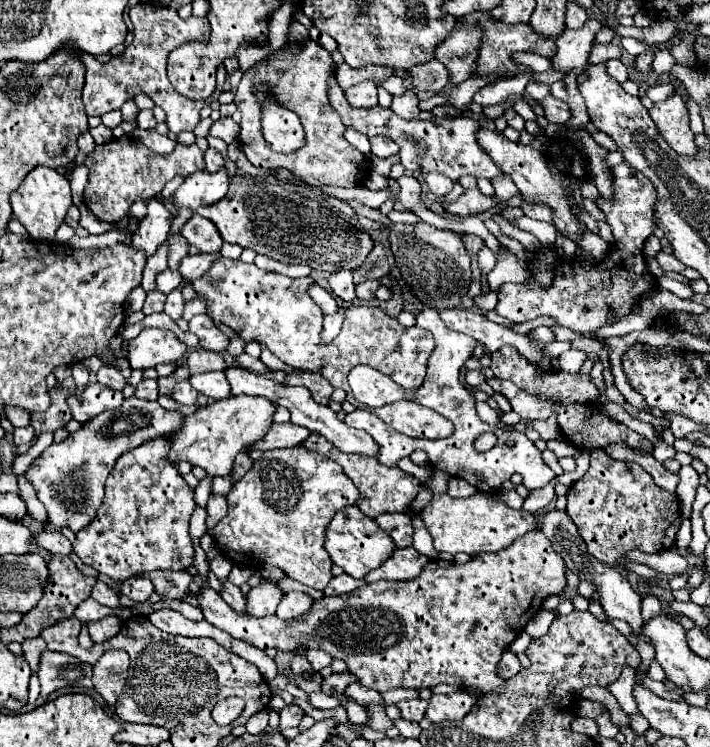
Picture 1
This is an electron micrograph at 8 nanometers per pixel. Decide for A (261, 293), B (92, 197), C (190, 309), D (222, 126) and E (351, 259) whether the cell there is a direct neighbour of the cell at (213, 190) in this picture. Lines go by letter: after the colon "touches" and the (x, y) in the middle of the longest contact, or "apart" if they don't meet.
A: apart
B: touches (195, 172)
C: apart
D: apart
E: touches (218, 199)

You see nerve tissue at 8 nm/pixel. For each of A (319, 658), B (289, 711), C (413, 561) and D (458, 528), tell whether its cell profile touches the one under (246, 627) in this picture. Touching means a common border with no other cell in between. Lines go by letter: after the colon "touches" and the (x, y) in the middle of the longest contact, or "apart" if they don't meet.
A: touches (321, 649)
B: apart
C: touches (400, 580)
D: touches (510, 543)

